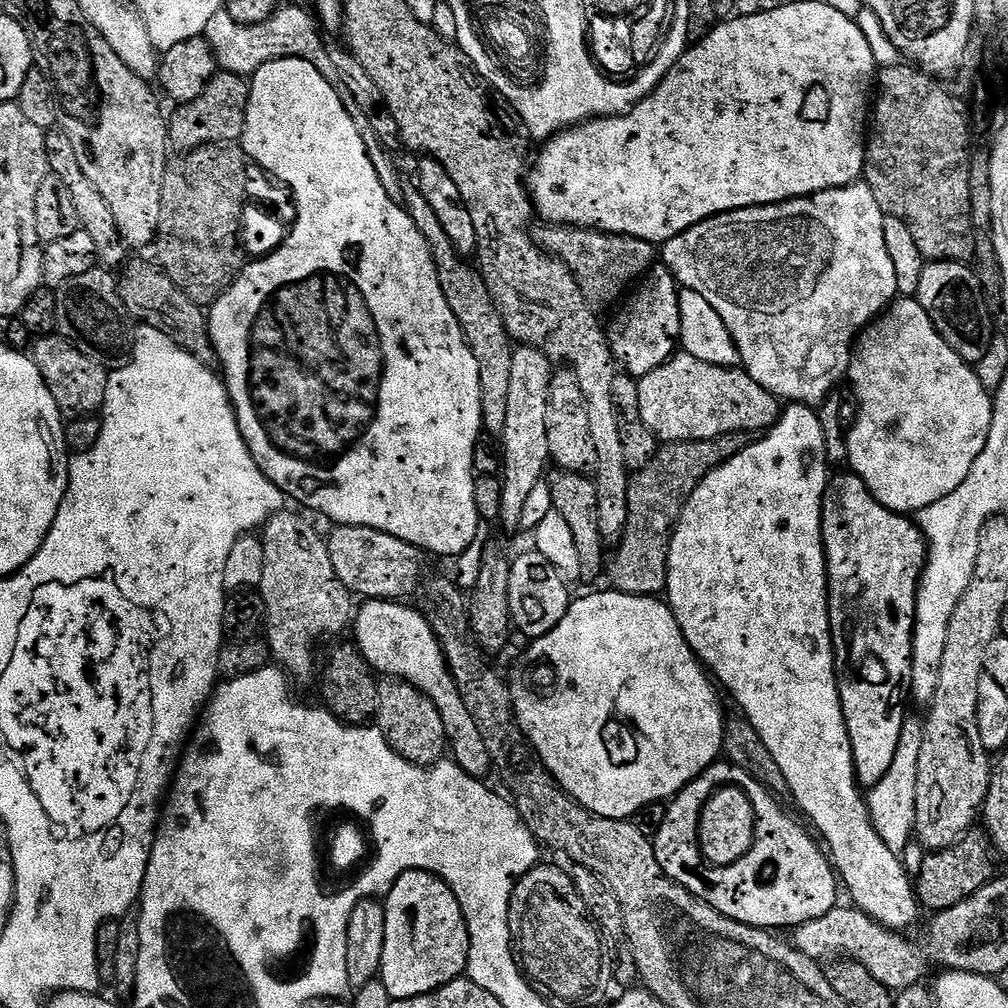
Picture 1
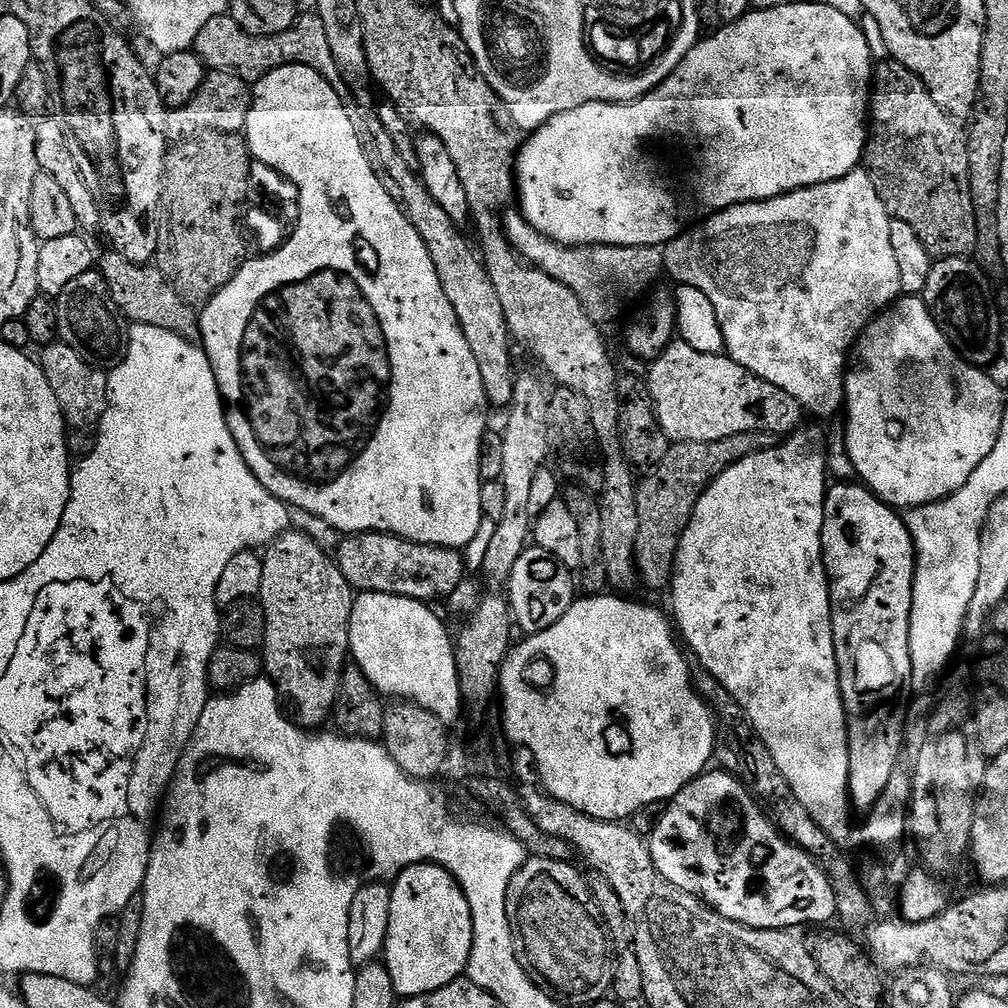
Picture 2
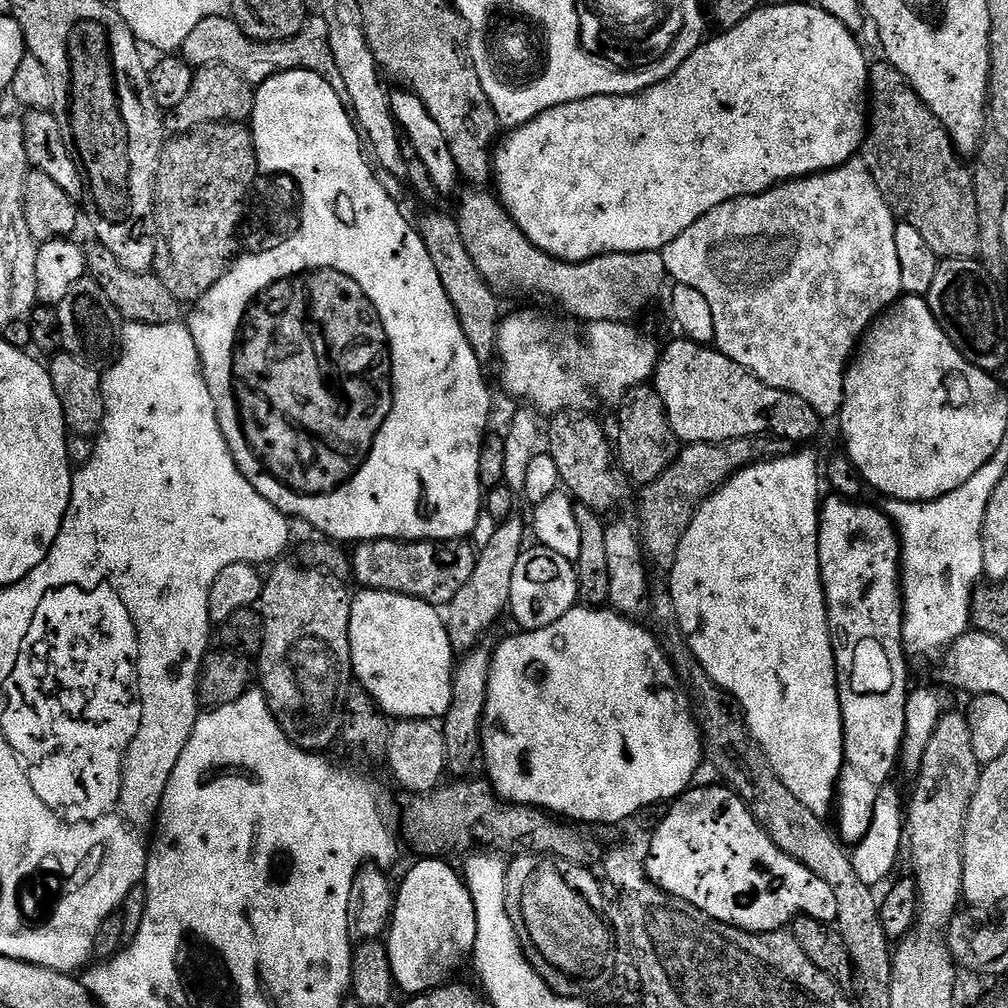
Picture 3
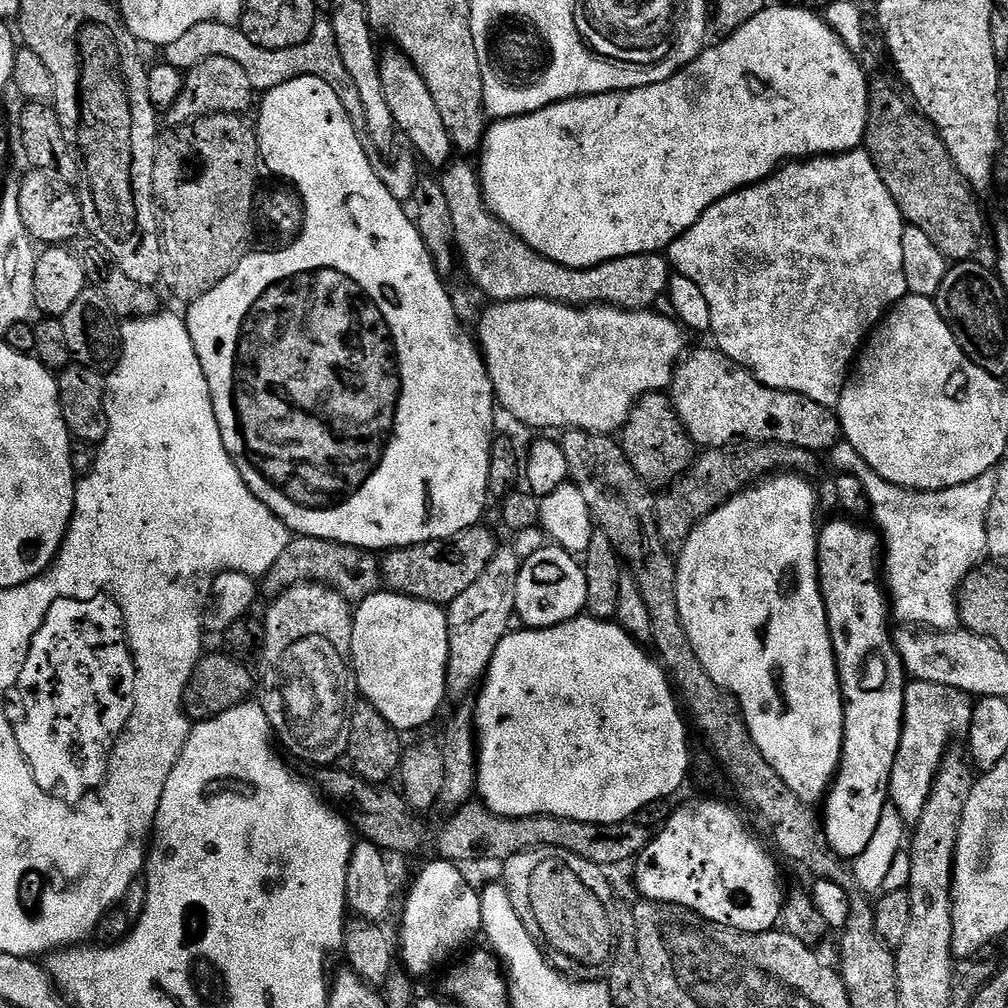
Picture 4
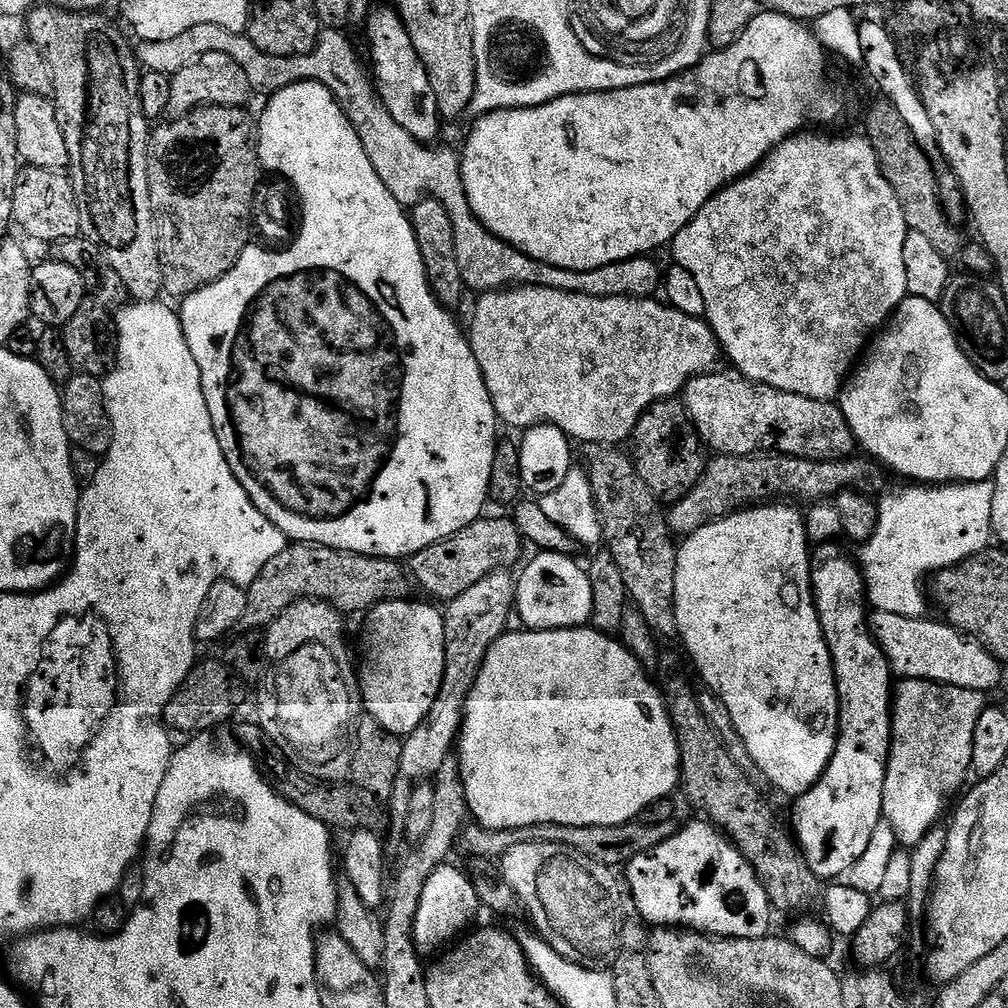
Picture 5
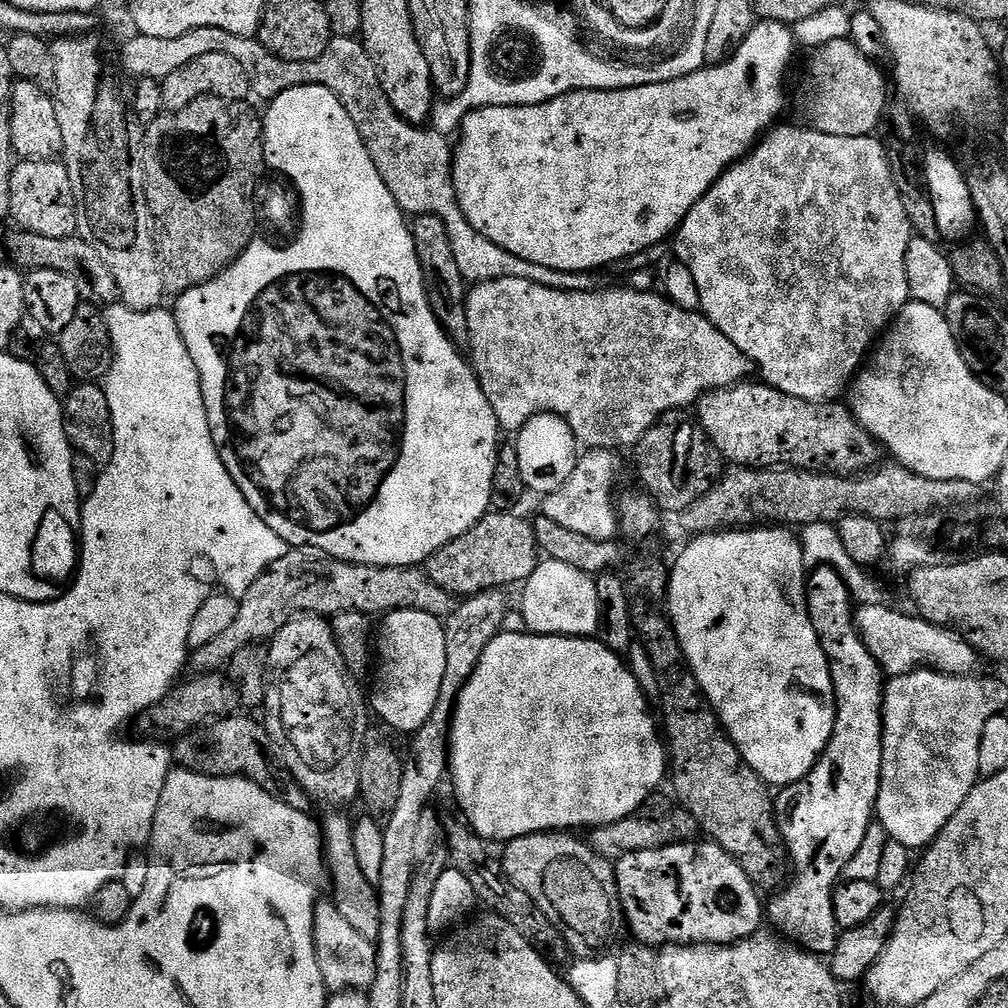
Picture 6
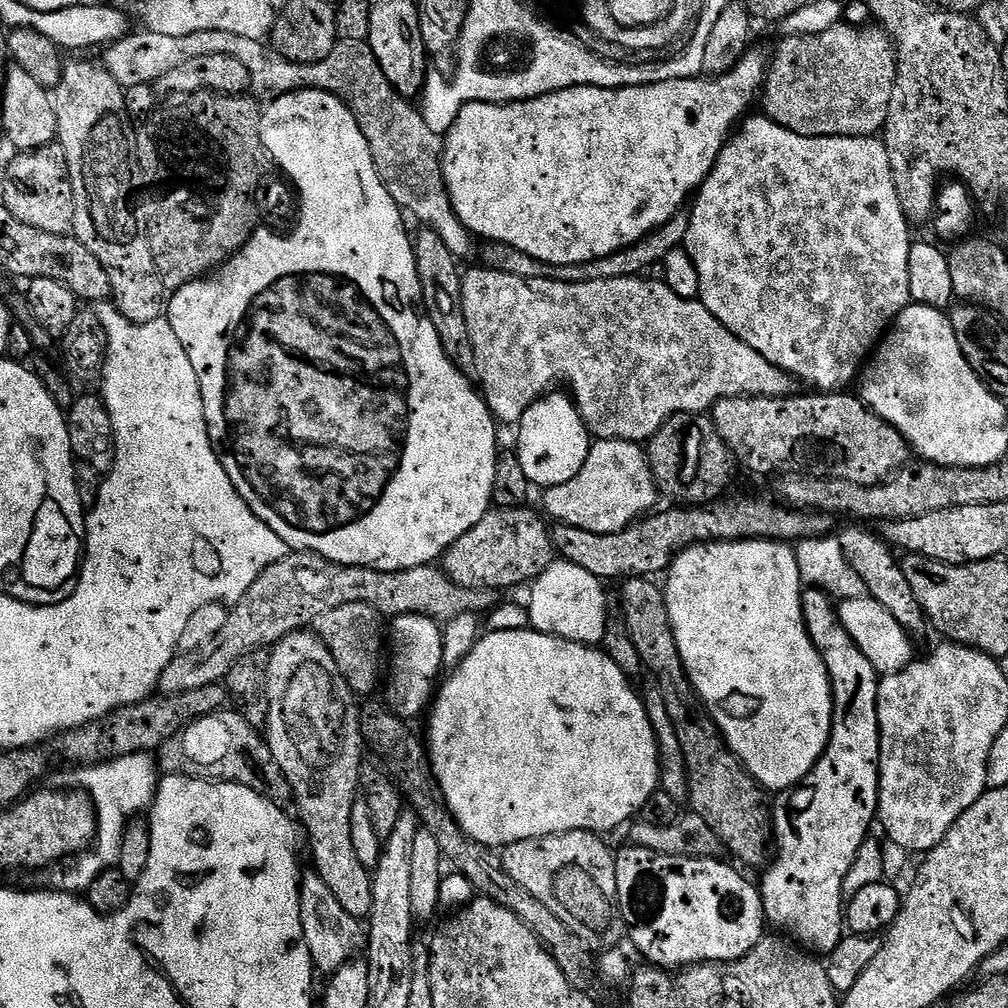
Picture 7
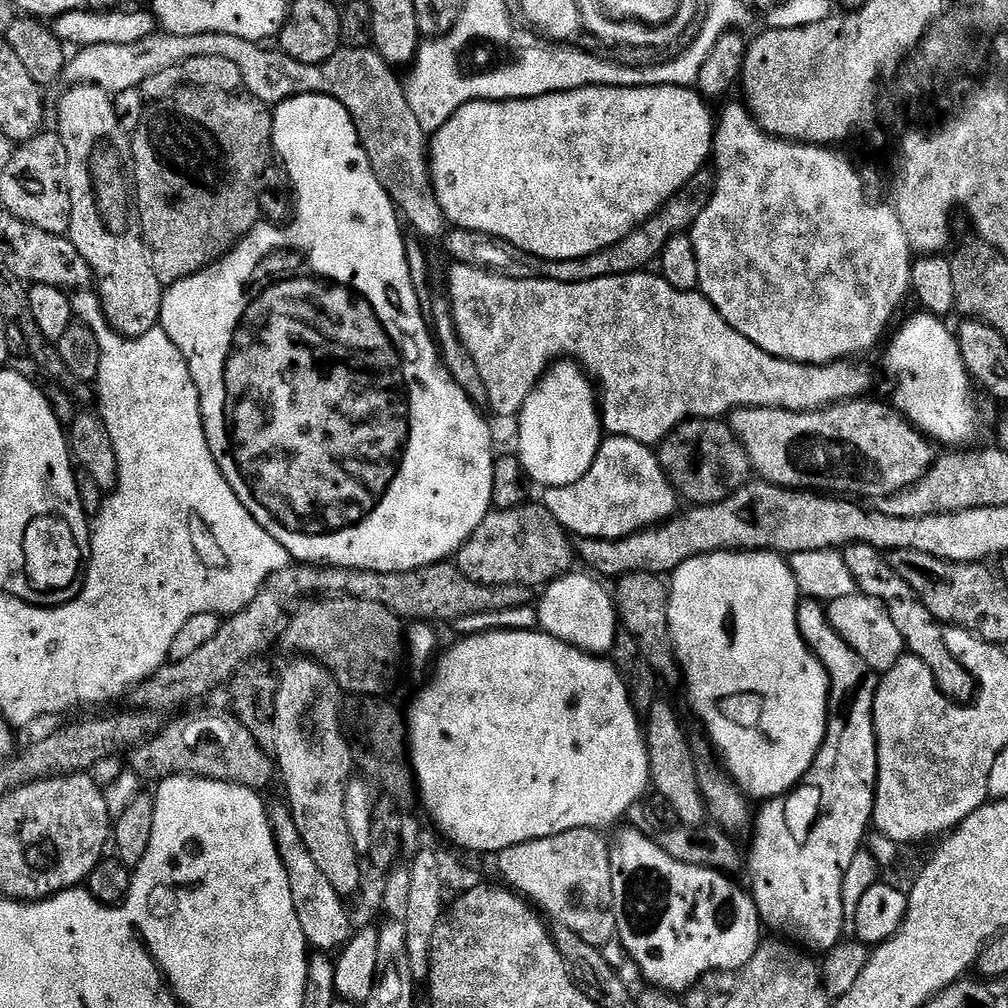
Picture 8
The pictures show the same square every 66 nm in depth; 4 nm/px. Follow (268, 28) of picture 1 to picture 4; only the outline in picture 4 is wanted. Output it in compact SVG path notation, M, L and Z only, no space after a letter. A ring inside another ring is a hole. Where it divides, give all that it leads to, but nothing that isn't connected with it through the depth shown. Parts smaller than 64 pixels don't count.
M318 20L311 31L310 38L298 46L286 47L285 50L270 50L250 42L246 34L239 27L230 24L219 24L218 22L198 22L182 38L170 42L163 49L163 63L174 66L181 70L187 70L206 62L206 58L230 58L230 62L238 62L242 70L250 77L250 86L257 93L269 92L274 86L292 81L294 77L322 78L338 95L340 103L350 114L360 114L363 110L362 102L359 100L358 90L351 81L350 74L339 57L335 36L331 21Z

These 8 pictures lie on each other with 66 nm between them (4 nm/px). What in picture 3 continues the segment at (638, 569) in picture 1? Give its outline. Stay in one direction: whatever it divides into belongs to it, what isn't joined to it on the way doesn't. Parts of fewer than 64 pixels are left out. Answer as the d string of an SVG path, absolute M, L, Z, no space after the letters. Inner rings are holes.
M771 434L766 436L747 436L746 438L738 438L737 440L727 440L721 444L689 444L681 447L680 452L678 455L676 455L676 460L673 462L673 464L671 464L670 467L668 467L668 469L664 471L664 473L662 473L654 482L643 485L641 491L644 492L640 496L640 520L642 523L644 523L644 532L642 528L642 547L643 551L646 553L647 559L651 561L652 564L653 562L656 563L656 568L658 571L664 572L664 574L671 573L674 562L676 561L676 555L678 554L678 546L682 542L682 538L686 534L686 530L690 526L690 522L694 518L694 514L703 506L704 501L707 500L708 497L713 496L714 493L716 493L724 484L728 483L731 476L735 476L736 473L743 471L744 468L749 468L751 464L760 464L763 462L763 460L776 460L780 456L790 456L792 455L793 451L793 441L785 440L779 436L773 436Z

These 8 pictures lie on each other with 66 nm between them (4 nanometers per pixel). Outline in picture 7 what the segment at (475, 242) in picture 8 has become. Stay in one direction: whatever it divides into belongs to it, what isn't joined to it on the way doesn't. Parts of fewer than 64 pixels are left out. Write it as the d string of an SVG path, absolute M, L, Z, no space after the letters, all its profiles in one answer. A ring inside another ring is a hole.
M681 210L676 213L674 218L670 218L670 222L658 226L653 232L646 234L646 238L642 238L636 244L626 246L622 250L618 250L606 258L598 258L597 260L586 262L585 264L575 264L574 266L566 266L565 268L538 262L534 258L530 258L530 254L522 254L522 250L518 250L509 244L488 242L483 245L483 263L487 265L487 267L496 269L498 272L514 274L523 280L547 278L549 280L565 280L573 284L574 282L590 282L591 280L626 278L627 276L638 276L647 273L647 268L652 268L655 264L656 267L663 265L666 254L670 254L670 250L674 250L683 245L687 229L688 212Z

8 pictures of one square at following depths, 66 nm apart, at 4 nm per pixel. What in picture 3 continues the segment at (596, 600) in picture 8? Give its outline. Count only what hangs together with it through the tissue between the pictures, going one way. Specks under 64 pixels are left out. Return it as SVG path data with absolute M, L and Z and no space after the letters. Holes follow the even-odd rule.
M539 546L529 547L518 558L518 567L514 570L514 583L510 586L510 616L521 625L523 631L533 632L539 628L558 622L571 608L577 607L580 600L580 587L576 577L578 569L573 561L562 558L562 554L554 554L554 550L546 550Z

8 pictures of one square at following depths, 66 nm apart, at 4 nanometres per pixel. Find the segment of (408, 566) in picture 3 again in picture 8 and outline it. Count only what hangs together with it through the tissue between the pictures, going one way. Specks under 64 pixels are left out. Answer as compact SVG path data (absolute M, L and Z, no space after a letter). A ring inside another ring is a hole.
M525 502L510 510L489 511L487 518L470 534L454 557L457 568L479 584L547 586L573 571L578 557L573 537L550 514L543 503Z

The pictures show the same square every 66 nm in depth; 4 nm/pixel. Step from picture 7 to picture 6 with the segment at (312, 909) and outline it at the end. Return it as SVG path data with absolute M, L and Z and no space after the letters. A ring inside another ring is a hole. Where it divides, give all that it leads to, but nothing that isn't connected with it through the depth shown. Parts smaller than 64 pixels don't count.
M324 898L313 910L312 937L314 938L314 958L318 962L318 974L322 974L322 982L329 993L351 992L371 988L376 977L376 946L373 941L362 938L348 922L338 914L336 905L331 899Z

